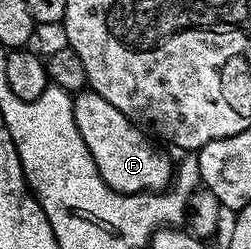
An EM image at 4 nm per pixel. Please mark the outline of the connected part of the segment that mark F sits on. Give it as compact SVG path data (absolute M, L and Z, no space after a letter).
M83 90L74 96L74 117L76 130L80 130L80 138L84 138L84 146L88 146L88 154L92 154L96 170L100 170L100 178L104 178L109 188L124 194L136 194L160 192L171 187L175 161L170 161L161 152L163 149L143 129L120 114L112 102L100 98L100 94L93 90Z

